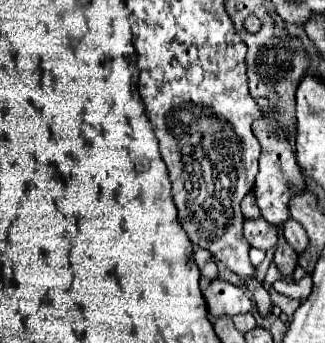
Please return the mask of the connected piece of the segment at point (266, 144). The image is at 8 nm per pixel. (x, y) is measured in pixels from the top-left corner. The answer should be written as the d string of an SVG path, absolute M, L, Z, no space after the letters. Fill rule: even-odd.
M259 117L253 123L253 133L257 135L257 139L261 143L259 173L257 173L257 179L255 179L253 195L255 195L255 201L257 201L259 209L261 209L263 219L267 219L271 225L279 227L279 225L283 225L291 217L291 213L289 213L289 201L305 189L305 175L297 167L293 143L285 135L285 131L279 127L279 123L267 121L267 119Z

